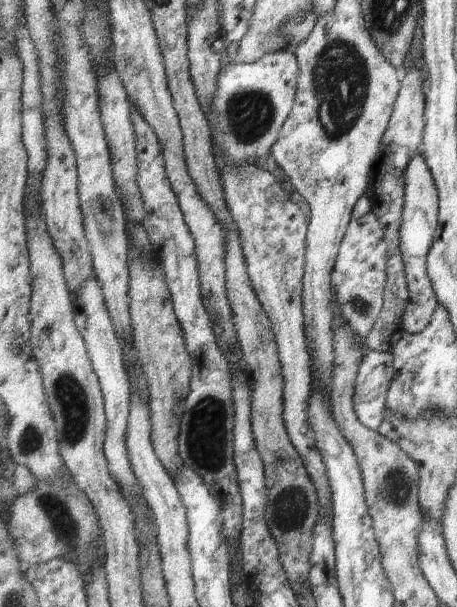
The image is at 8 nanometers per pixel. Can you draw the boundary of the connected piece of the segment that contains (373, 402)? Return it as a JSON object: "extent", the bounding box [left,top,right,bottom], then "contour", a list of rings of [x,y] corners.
{"extent":[352,350,393,431],"contour":[[[366,350],[354,380],[352,403],[357,420],[376,431],[383,420],[385,396],[393,376],[389,352]]]}

